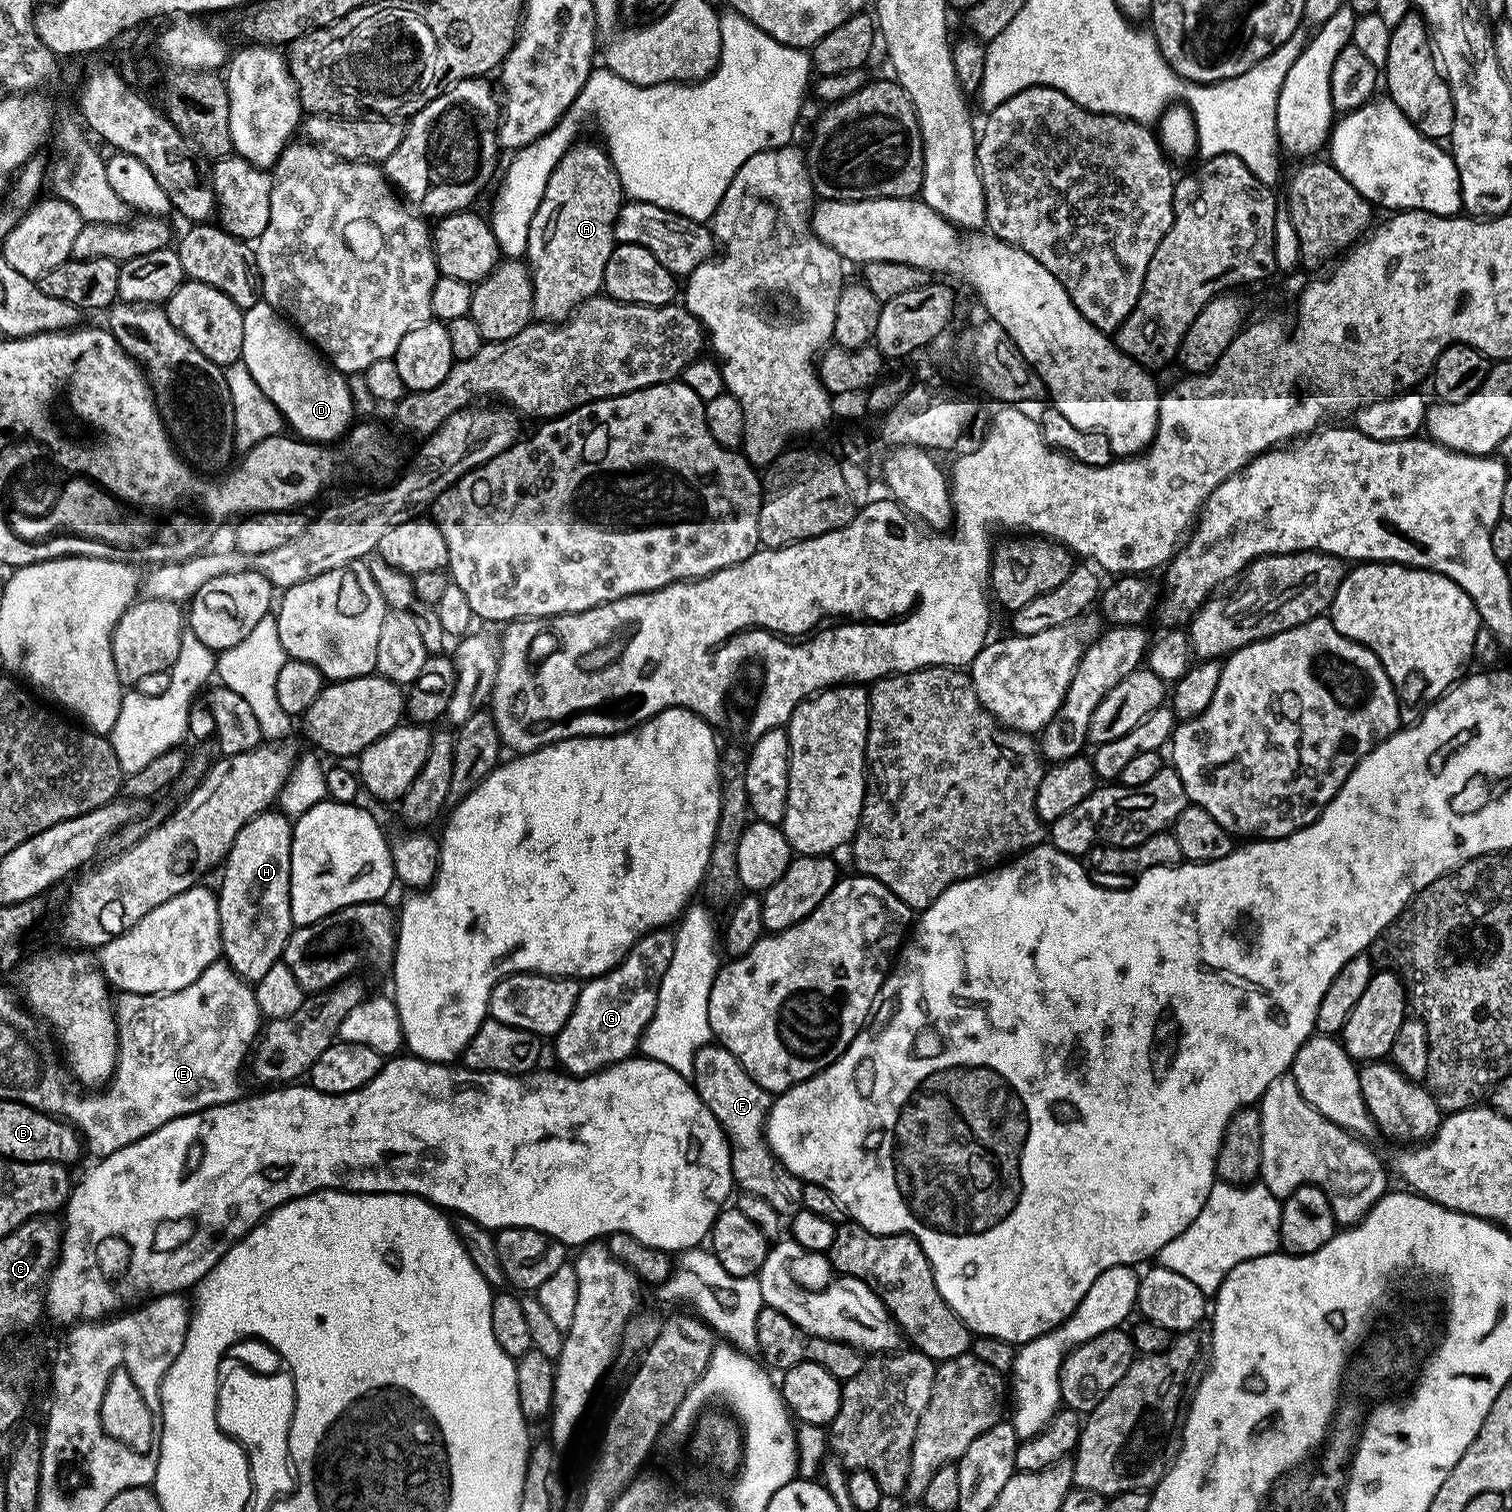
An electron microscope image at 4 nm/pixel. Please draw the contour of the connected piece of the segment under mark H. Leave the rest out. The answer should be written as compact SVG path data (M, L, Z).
M265 810L250 818L234 838L227 856L222 861L224 877L218 887L218 918L220 946L223 959L243 980L257 982L275 963L282 960L284 947L293 930L290 910L290 858L292 857L292 825L284 812Z

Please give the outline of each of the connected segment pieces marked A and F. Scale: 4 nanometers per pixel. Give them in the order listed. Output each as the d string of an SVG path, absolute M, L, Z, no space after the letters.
M583 140L571 144L562 154L546 182L542 202L538 202L534 218L530 218L526 263L532 271L534 286L532 315L540 322L559 322L568 319L579 304L584 304L603 289L606 262L618 243L612 225L615 224L620 208L626 202L624 187L603 143L591 144L590 141Z
M709 1042L696 1051L694 1070L690 1077L696 1093L702 1102L714 1114L722 1126L728 1143L732 1145L732 1179L741 1193L749 1192L765 1202L770 1202L782 1218L791 1218L803 1208L802 1190L805 1181L799 1180L784 1163L774 1155L772 1147L764 1136L764 1124L768 1121L768 1111L772 1109L773 1093L766 1091L744 1067L730 1054L730 1050L721 1048L719 1043Z

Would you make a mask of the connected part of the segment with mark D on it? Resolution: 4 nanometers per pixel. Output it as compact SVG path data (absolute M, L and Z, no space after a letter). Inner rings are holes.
M263 302L243 309L242 354L250 375L262 393L283 416L283 423L299 439L321 446L331 445L349 431L354 403L345 373L336 371L274 306Z

